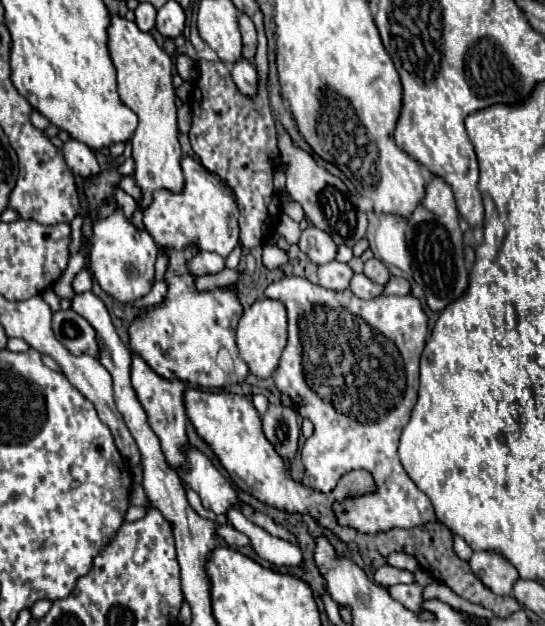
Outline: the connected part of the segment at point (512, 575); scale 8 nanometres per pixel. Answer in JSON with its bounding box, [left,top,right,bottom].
[468,552,518,596]

